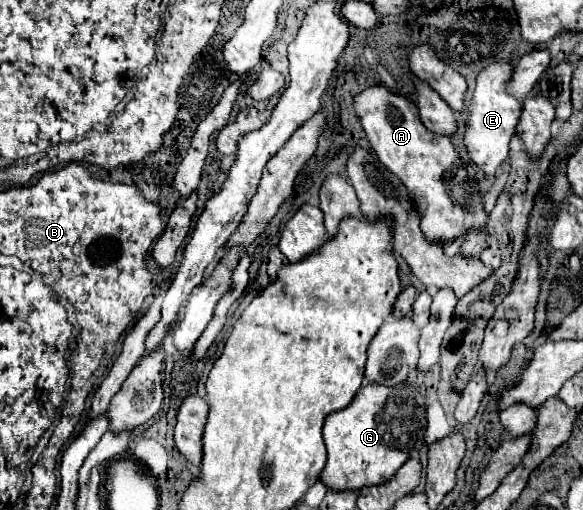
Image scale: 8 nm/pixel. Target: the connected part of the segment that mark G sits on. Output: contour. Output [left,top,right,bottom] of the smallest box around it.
[320,383,426,489]

